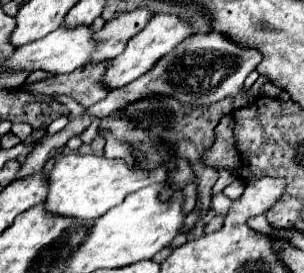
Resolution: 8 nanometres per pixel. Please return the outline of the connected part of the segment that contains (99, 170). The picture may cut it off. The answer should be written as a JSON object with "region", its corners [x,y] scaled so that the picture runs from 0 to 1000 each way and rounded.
{"region":[[[230,553],[191,568],[178,619],[158,634],[158,714],[145,758],[158,780],[191,795],[250,795],[303,810],[401,744],[414,714],[539,663],[539,619],[467,626],[454,612],[421,612],[401,582],[349,582],[342,568],[270,568],[257,553]]]}

